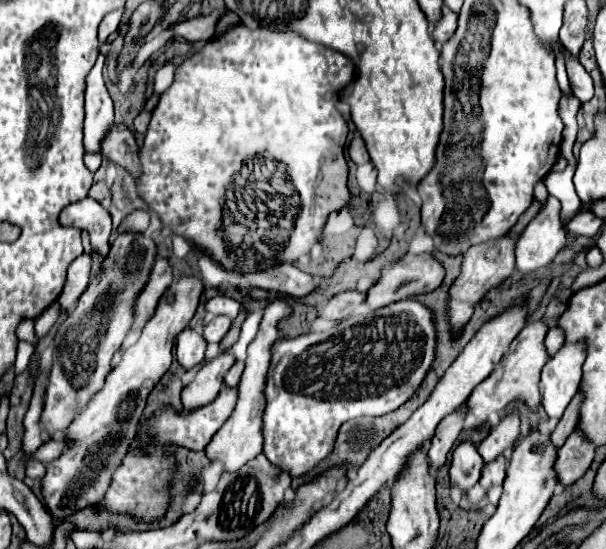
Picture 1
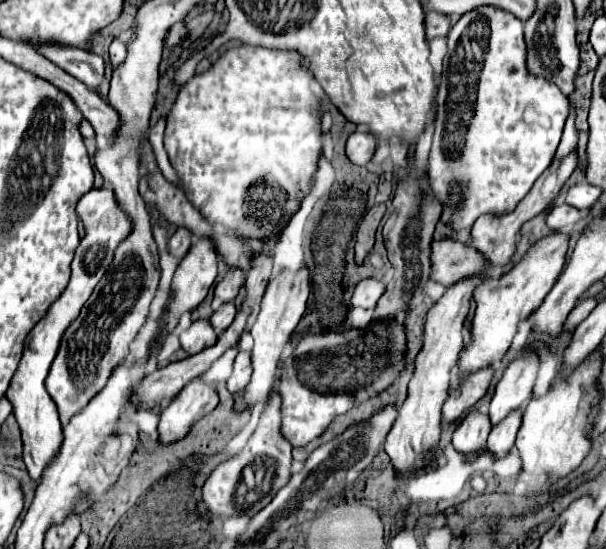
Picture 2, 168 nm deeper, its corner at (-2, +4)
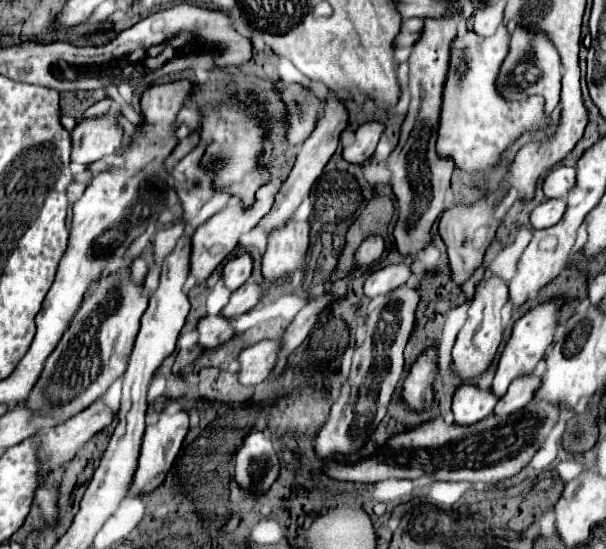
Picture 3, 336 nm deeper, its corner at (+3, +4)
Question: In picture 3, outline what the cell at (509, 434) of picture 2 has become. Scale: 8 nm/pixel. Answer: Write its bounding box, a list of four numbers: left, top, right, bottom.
[495,377,539,415]

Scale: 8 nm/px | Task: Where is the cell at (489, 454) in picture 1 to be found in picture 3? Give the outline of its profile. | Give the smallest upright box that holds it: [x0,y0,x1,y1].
[493,299,561,399]

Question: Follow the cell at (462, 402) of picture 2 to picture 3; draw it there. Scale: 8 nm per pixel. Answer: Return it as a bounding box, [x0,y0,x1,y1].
[451,275,507,381]

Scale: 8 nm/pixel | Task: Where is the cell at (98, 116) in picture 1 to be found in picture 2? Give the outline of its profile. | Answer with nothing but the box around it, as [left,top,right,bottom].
[34,45,104,87]

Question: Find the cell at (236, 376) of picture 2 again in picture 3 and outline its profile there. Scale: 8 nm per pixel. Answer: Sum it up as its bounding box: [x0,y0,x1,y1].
[237,341,279,385]

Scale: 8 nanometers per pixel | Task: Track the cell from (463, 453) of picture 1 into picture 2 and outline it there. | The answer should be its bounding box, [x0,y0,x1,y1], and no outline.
[452,409,490,455]

